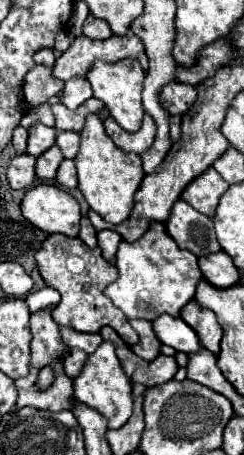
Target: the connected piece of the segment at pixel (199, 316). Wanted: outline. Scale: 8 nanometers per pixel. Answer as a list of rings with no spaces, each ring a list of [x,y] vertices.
[[[189,301],[183,309],[181,309],[181,319],[197,333],[201,345],[211,351],[213,355],[219,353],[219,341],[223,331],[219,329],[219,323],[215,321],[215,313],[211,313],[209,309],[201,309],[195,301]]]

